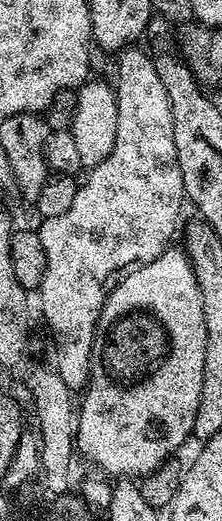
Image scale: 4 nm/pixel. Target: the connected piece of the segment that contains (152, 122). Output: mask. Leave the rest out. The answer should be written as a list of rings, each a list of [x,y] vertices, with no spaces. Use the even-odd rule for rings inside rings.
[[[137,45],[126,47],[124,50],[117,51],[118,58],[118,82],[114,86],[114,99],[118,105],[118,116],[116,118],[116,136],[112,144],[112,152],[100,165],[93,167],[86,179],[81,179],[72,208],[62,216],[53,216],[52,219],[42,218],[37,227],[40,236],[40,244],[44,244],[44,256],[46,257],[46,267],[44,268],[44,280],[40,287],[42,294],[42,314],[46,317],[46,326],[50,329],[50,334],[54,337],[54,370],[64,380],[64,384],[72,391],[81,391],[89,378],[90,373],[90,353],[94,343],[94,333],[100,320],[100,312],[104,308],[106,298],[110,294],[110,289],[118,281],[123,272],[129,271],[135,266],[143,266],[156,256],[160,256],[171,245],[174,233],[178,230],[178,217],[182,214],[182,202],[187,201],[186,189],[184,188],[184,176],[180,172],[180,160],[176,156],[176,136],[172,136],[172,104],[168,100],[168,88],[164,88],[164,80],[156,73],[156,64],[153,57],[144,51],[138,50]]]

